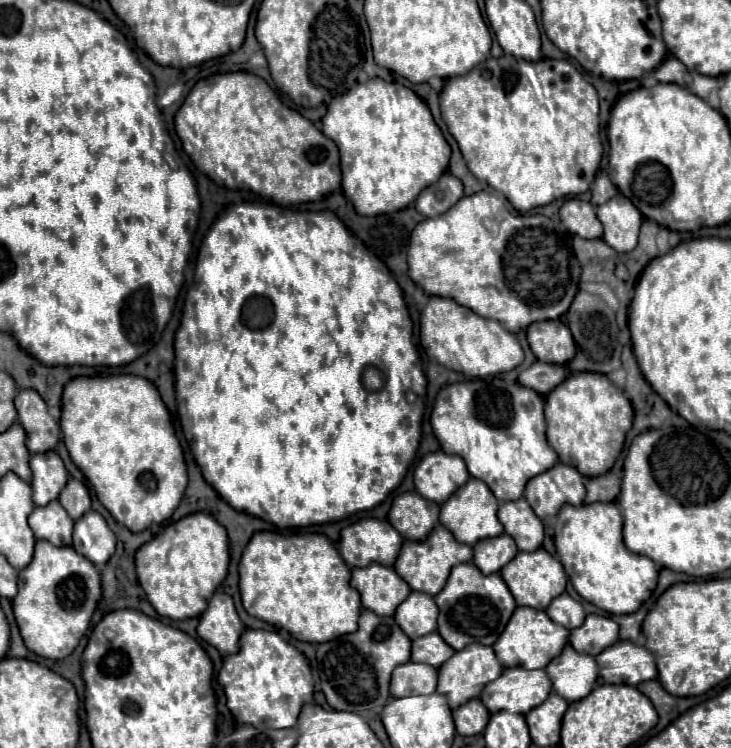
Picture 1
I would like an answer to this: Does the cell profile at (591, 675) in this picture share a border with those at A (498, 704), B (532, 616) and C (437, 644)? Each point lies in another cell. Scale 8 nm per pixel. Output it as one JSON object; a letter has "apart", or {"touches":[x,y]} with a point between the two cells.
{"A":{"touches":[549,679]},"B":{"touches":[556,656]},"C":"apart"}

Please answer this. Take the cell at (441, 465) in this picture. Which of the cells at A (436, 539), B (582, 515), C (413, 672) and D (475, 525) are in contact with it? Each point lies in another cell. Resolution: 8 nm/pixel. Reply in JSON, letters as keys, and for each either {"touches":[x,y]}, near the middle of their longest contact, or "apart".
{"A":"apart","B":"apart","C":"apart","D":{"touches":[455,489]}}

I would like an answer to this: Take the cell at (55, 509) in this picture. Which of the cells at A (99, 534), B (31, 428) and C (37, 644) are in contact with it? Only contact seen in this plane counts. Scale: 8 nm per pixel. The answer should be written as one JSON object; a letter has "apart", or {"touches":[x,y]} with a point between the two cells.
{"A":{"touches":[72,532]},"B":"apart","C":{"touches":[53,543]}}

